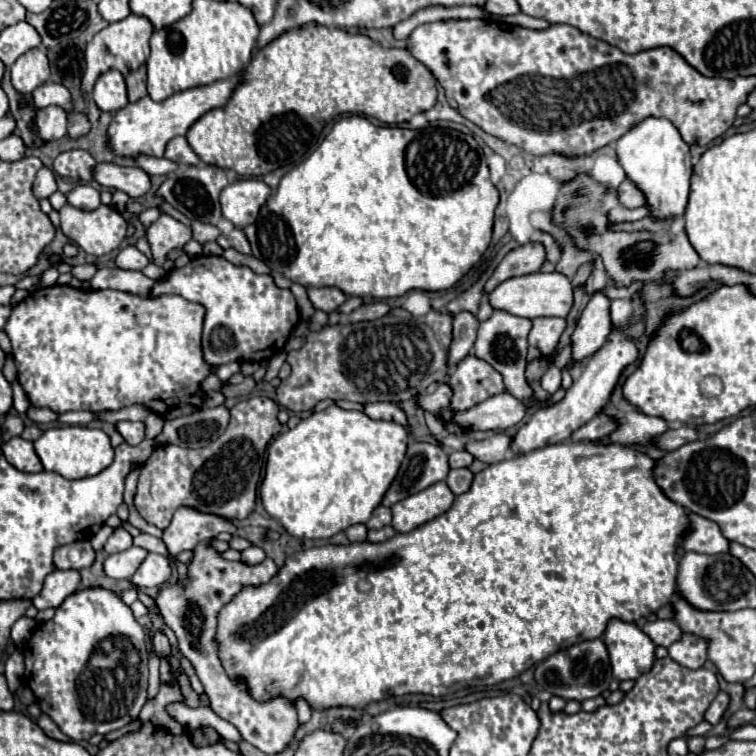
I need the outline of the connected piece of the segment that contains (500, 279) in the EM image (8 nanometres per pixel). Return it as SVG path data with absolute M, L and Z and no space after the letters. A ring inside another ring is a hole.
M526 243L522 247L512 249L502 259L502 263L494 271L494 275L488 279L488 283L484 285L484 293L488 295L490 291L494 291L494 287L504 283L506 279L540 271L544 261L546 261L546 249L542 243Z

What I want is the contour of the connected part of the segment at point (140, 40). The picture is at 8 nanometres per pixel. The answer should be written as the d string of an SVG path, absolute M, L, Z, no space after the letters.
M128 15L126 19L110 23L102 31L98 31L94 35L94 39L86 47L86 73L82 77L82 91L90 93L94 83L96 83L96 79L102 73L106 73L108 69L116 69L122 75L128 75L130 71L134 71L140 65L144 65L144 61L150 55L148 39L150 39L152 31L154 31L152 23L146 17L138 17L138 15Z

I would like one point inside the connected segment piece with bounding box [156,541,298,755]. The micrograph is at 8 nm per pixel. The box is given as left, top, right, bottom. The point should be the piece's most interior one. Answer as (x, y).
(189, 608)

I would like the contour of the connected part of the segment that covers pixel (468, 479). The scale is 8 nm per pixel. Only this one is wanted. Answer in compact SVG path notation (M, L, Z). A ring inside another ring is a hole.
M450 469L448 477L446 477L446 483L448 487L452 489L454 495L462 495L470 489L472 485L472 471L470 469Z

